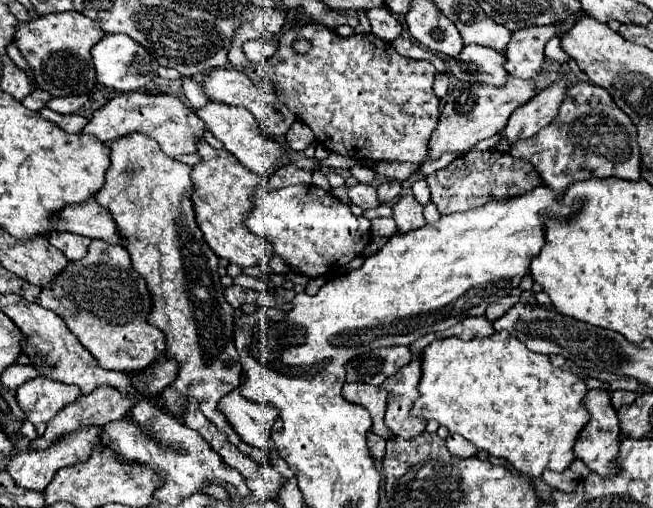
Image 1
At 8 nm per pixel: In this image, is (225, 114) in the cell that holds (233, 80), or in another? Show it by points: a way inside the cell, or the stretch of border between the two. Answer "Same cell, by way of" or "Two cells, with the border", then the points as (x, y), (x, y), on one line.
Two cells, with the border (208, 100), (244, 107), (255, 116), (261, 131), (268, 136)

